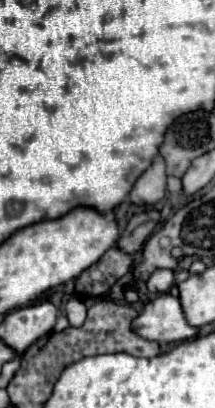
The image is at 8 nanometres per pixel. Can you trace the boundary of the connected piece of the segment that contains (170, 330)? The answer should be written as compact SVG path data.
M170 294L148 302L140 316L132 322L132 326L138 336L146 340L156 340L160 344L190 340L198 334L198 328L186 322L180 300Z

